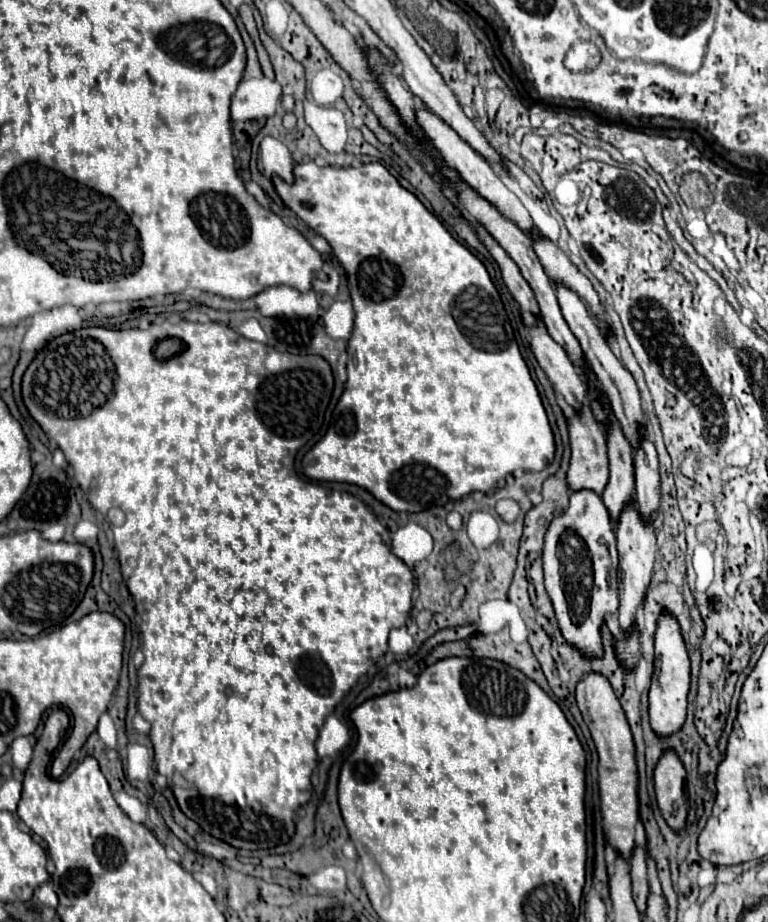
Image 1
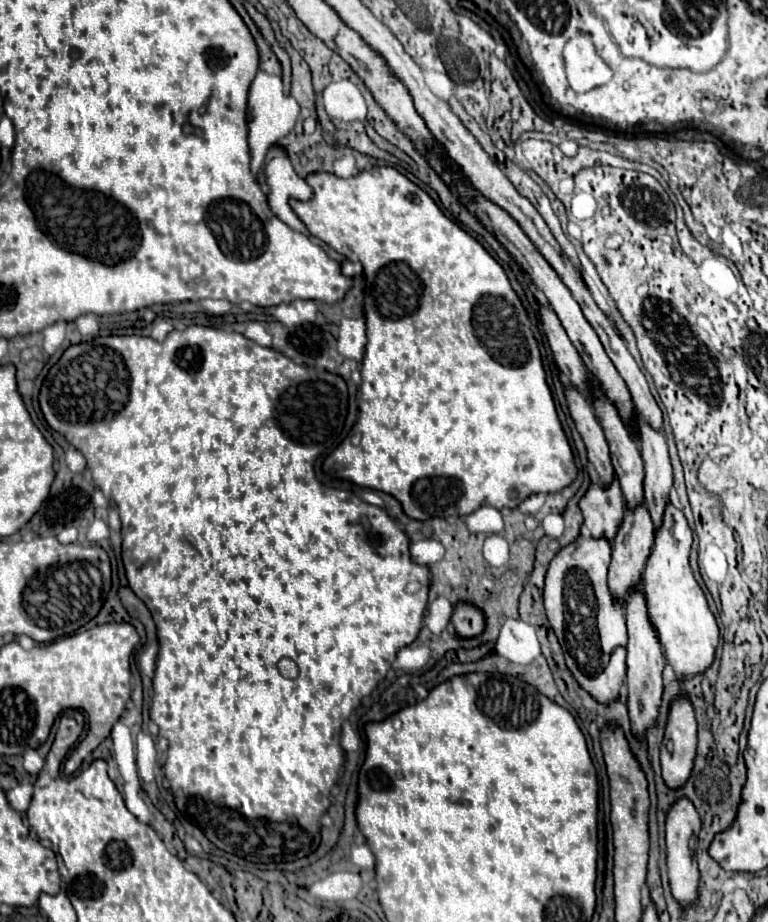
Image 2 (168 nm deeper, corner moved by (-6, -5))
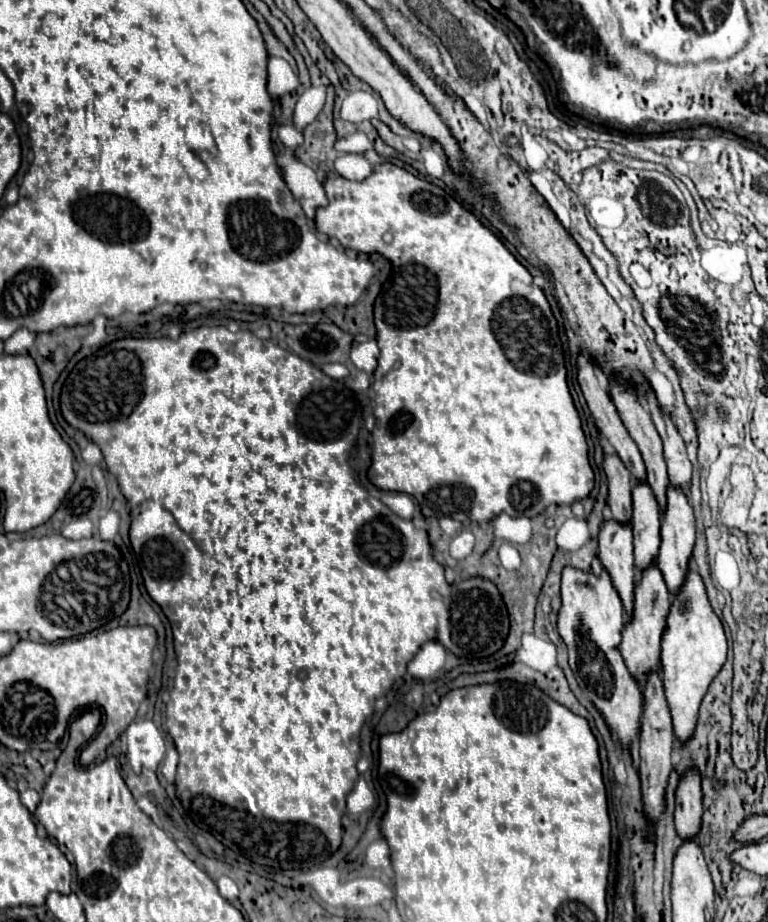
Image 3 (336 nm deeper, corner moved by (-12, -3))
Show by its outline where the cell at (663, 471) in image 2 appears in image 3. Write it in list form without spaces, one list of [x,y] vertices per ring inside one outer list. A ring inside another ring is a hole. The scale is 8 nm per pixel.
[[[672,486],[668,488],[668,506],[666,514],[662,518],[662,544],[660,544],[660,554],[658,554],[658,568],[662,570],[662,578],[674,598],[674,590],[686,582],[686,566],[692,562],[692,548],[694,548],[694,538],[696,538],[696,528],[694,528],[694,512],[692,506],[688,504],[688,498],[682,490],[674,490]]]

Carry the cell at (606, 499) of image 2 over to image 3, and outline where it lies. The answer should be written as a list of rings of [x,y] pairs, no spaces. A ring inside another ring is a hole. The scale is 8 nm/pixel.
[[[614,520],[604,522],[600,528],[598,544],[600,544],[598,554],[600,562],[604,570],[610,574],[614,590],[618,590],[626,618],[630,618],[630,610],[634,610],[634,586],[636,586],[632,530],[630,526],[620,526]]]

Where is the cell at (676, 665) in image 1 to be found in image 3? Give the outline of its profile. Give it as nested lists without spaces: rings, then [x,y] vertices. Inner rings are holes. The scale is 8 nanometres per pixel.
[[[696,770],[686,772],[678,784],[674,822],[676,832],[682,840],[696,838],[702,826],[702,790],[700,790],[700,776]]]

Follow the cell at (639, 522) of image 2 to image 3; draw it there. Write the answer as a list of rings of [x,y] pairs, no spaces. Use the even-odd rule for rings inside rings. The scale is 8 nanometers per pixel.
[[[654,562],[648,570],[640,574],[636,580],[636,590],[634,590],[634,614],[632,618],[624,624],[622,632],[622,644],[620,652],[622,658],[632,672],[632,678],[640,684],[646,686],[646,676],[650,672],[662,672],[662,662],[658,658],[662,646],[662,626],[666,626],[666,610],[670,610],[670,592],[662,580],[662,574],[658,570],[658,564]]]

